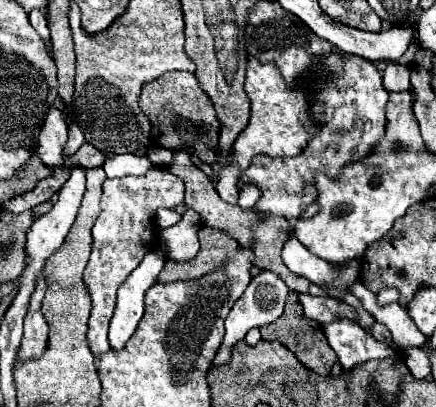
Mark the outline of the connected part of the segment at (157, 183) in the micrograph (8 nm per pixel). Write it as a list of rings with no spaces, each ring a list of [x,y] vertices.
[[[155,167],[143,177],[125,175],[119,179],[105,179],[101,197],[101,215],[93,227],[93,251],[85,269],[85,285],[93,301],[87,343],[93,357],[109,351],[107,329],[115,311],[115,293],[125,277],[141,263],[157,243],[155,211],[159,207],[175,207],[183,203],[183,181],[169,173],[165,167]]]

